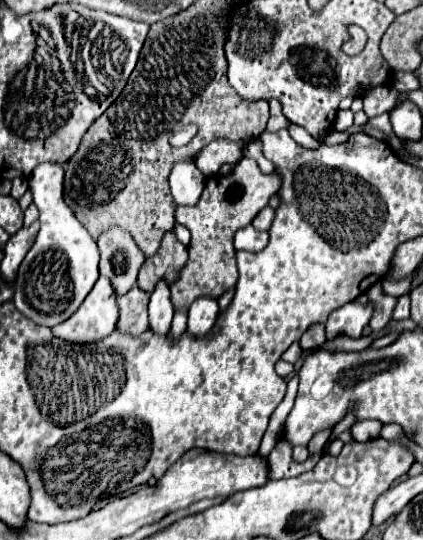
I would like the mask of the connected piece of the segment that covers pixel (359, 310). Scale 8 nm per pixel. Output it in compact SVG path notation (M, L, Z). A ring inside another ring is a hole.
M349 302L347 306L341 306L339 310L335 310L331 314L331 318L327 320L325 332L327 332L327 340L335 340L337 336L349 336L349 338L361 338L363 336L363 328L369 324L373 314L373 306L371 302L367 304L359 304Z

